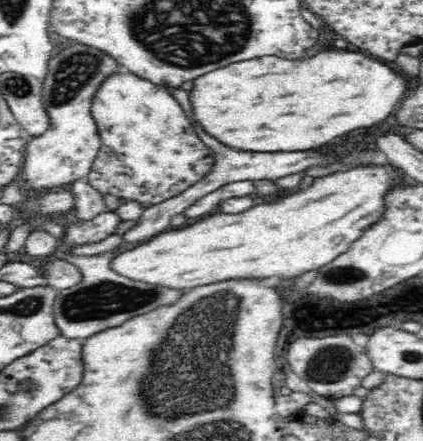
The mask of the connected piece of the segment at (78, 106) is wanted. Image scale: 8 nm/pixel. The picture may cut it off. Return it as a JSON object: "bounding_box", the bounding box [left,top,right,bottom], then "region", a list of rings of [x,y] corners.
{"bounding_box":[21,42,131,193],"region":[[[69,42],[65,47],[57,49],[48,61],[47,76],[42,81],[42,100],[51,125],[43,135],[29,141],[21,170],[24,185],[32,193],[58,188],[86,177],[102,144],[91,109],[95,93],[106,80],[123,73],[131,72],[99,48]]]}

